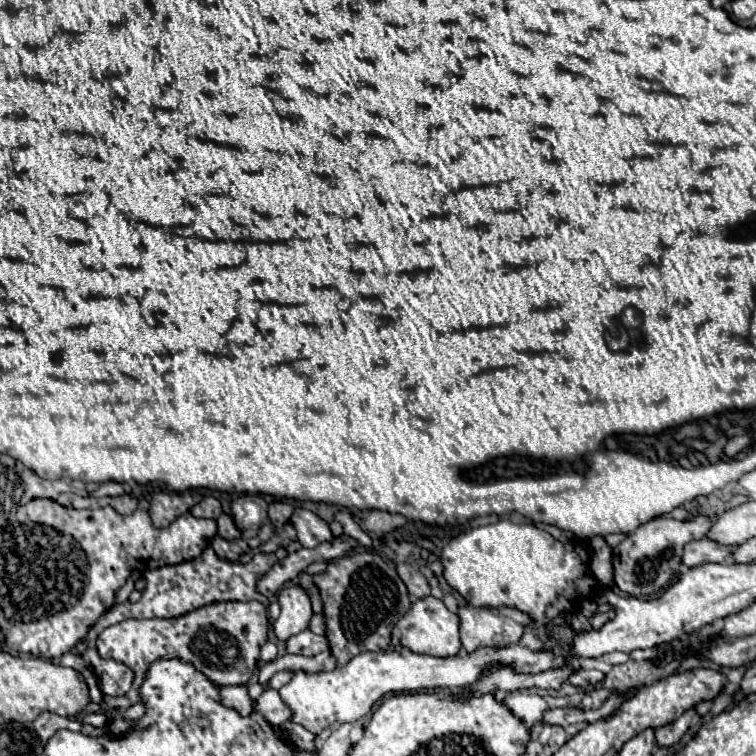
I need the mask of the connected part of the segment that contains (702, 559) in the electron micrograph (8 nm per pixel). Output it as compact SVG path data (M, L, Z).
M698 539L684 547L682 553L682 565L686 567L698 567L704 563L730 563L730 553L734 547L724 547L718 543L712 543L710 539Z

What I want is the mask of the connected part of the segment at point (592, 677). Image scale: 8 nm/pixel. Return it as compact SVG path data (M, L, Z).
M576 669L570 677L568 677L568 683L570 685L576 685L576 687L592 687L596 683L600 683L604 679L604 673L602 671L596 671L596 669Z

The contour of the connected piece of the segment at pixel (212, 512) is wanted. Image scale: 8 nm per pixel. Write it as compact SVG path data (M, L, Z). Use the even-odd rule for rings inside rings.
M204 497L196 507L190 509L190 513L196 517L204 517L204 519L218 519L222 513L222 505L214 497Z

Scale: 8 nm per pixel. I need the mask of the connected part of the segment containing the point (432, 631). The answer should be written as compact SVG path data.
M424 597L424 599L412 599L412 607L404 613L404 617L396 627L402 633L400 643L410 651L434 655L434 657L450 657L462 649L458 625L460 625L460 617L456 613L450 613L442 603L442 599Z

